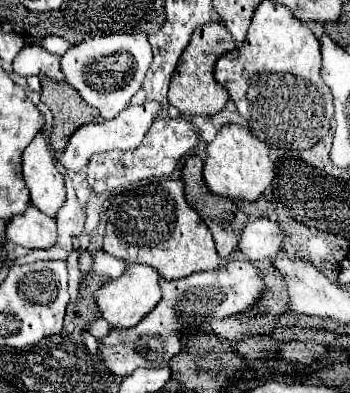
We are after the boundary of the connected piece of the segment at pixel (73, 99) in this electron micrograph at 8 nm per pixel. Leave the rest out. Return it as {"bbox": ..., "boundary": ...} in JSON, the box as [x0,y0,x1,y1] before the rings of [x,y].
{"bbox":[40,77,98,153],"boundary":[[[40,77],[42,81],[42,103],[46,103],[54,115],[50,145],[54,151],[62,153],[68,137],[86,123],[98,121],[98,111],[86,105],[84,99],[70,87],[68,83],[56,83],[48,77]]]}

